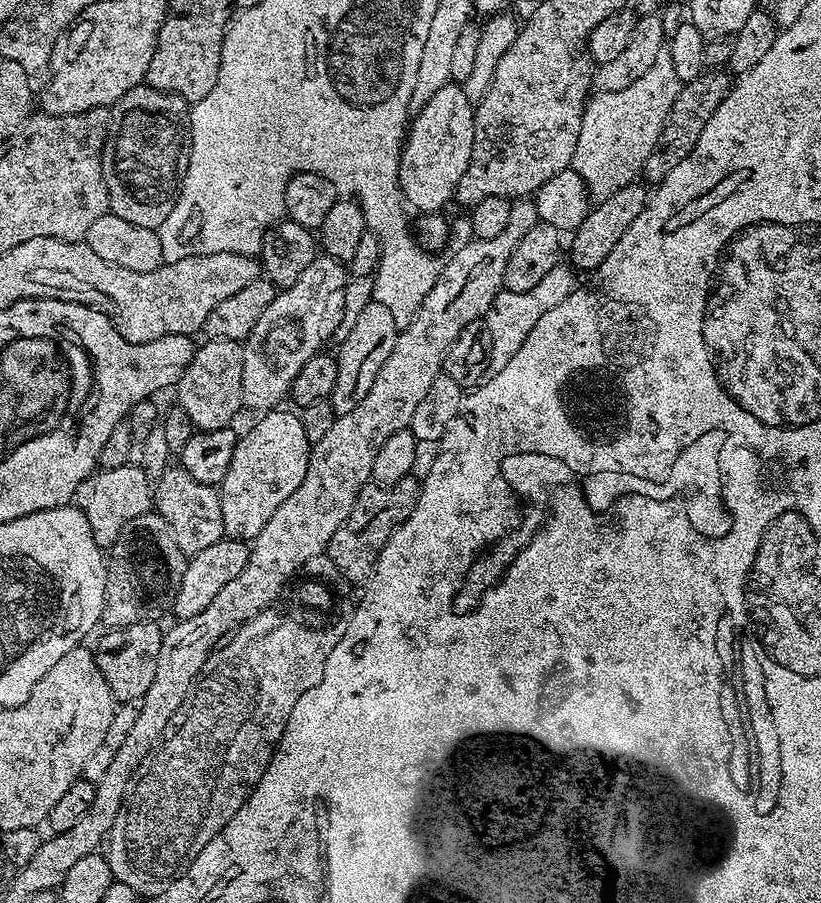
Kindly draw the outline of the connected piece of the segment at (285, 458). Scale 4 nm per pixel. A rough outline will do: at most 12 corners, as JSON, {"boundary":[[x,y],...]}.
{"boundary":[[268,410],[218,485],[229,540],[251,542],[302,486],[295,411]]}

